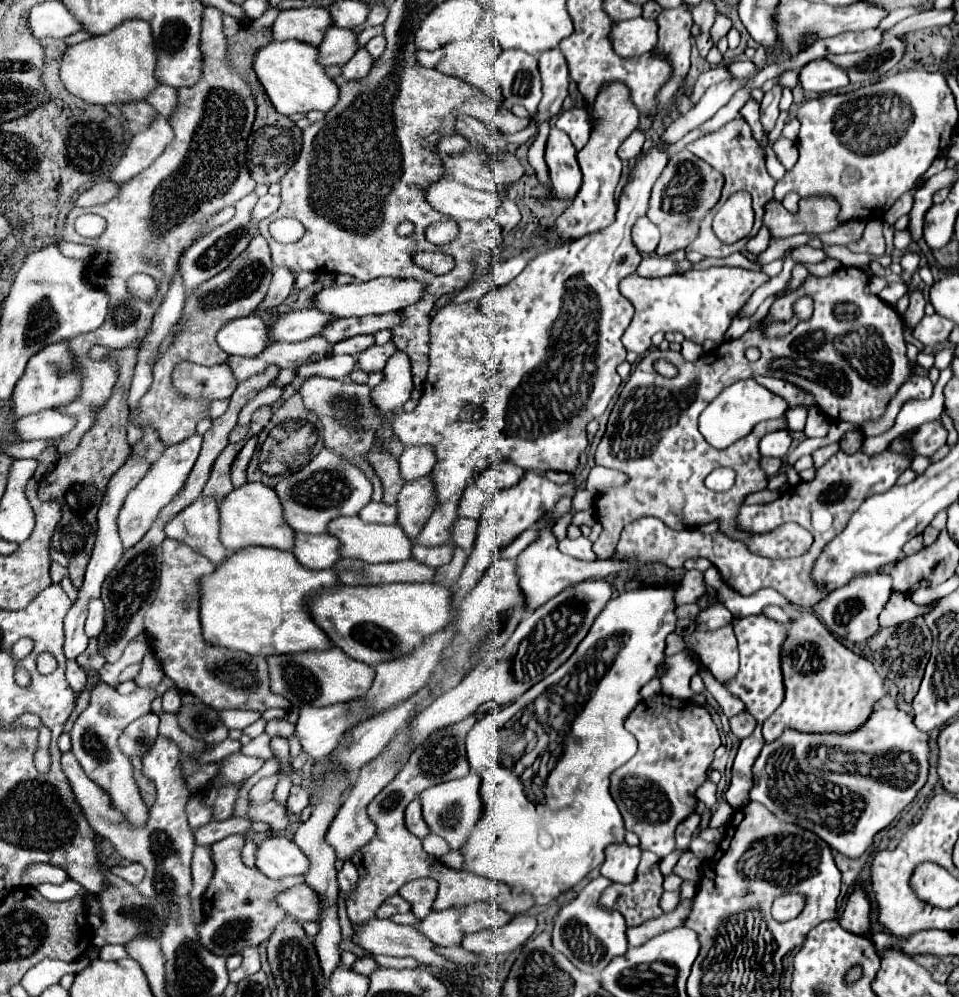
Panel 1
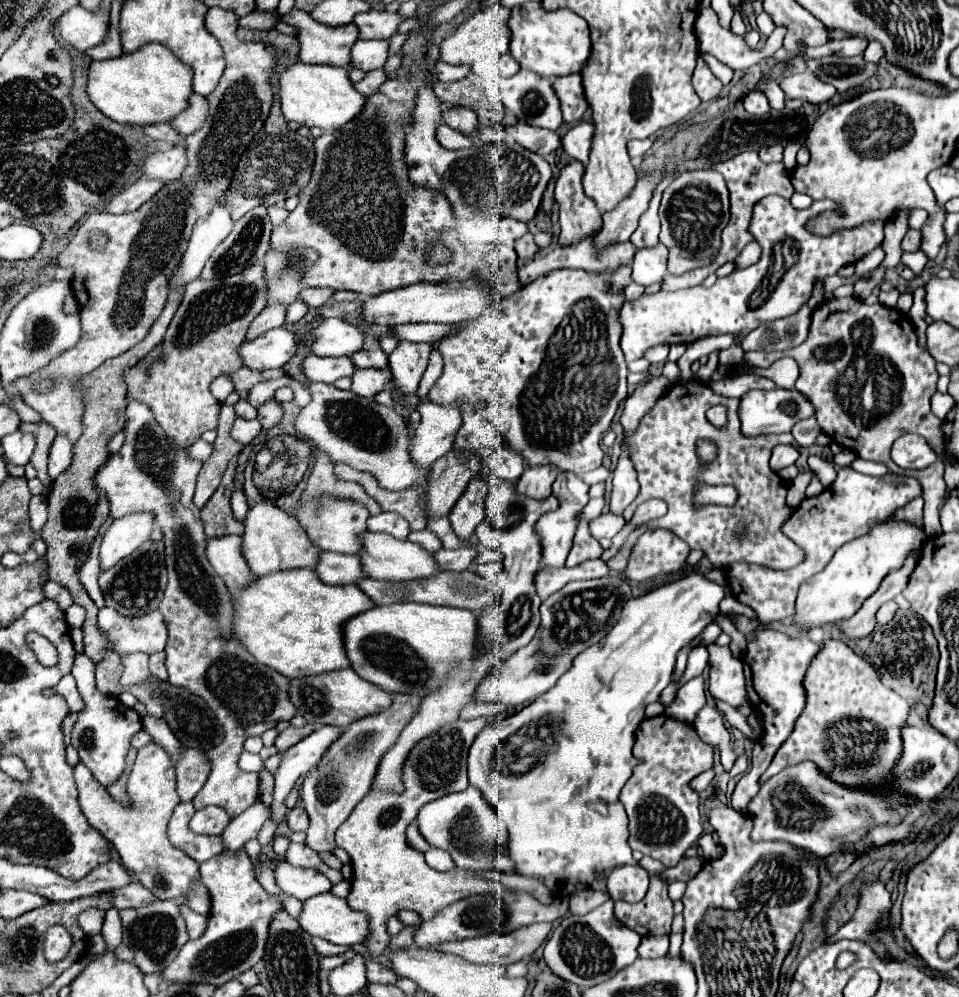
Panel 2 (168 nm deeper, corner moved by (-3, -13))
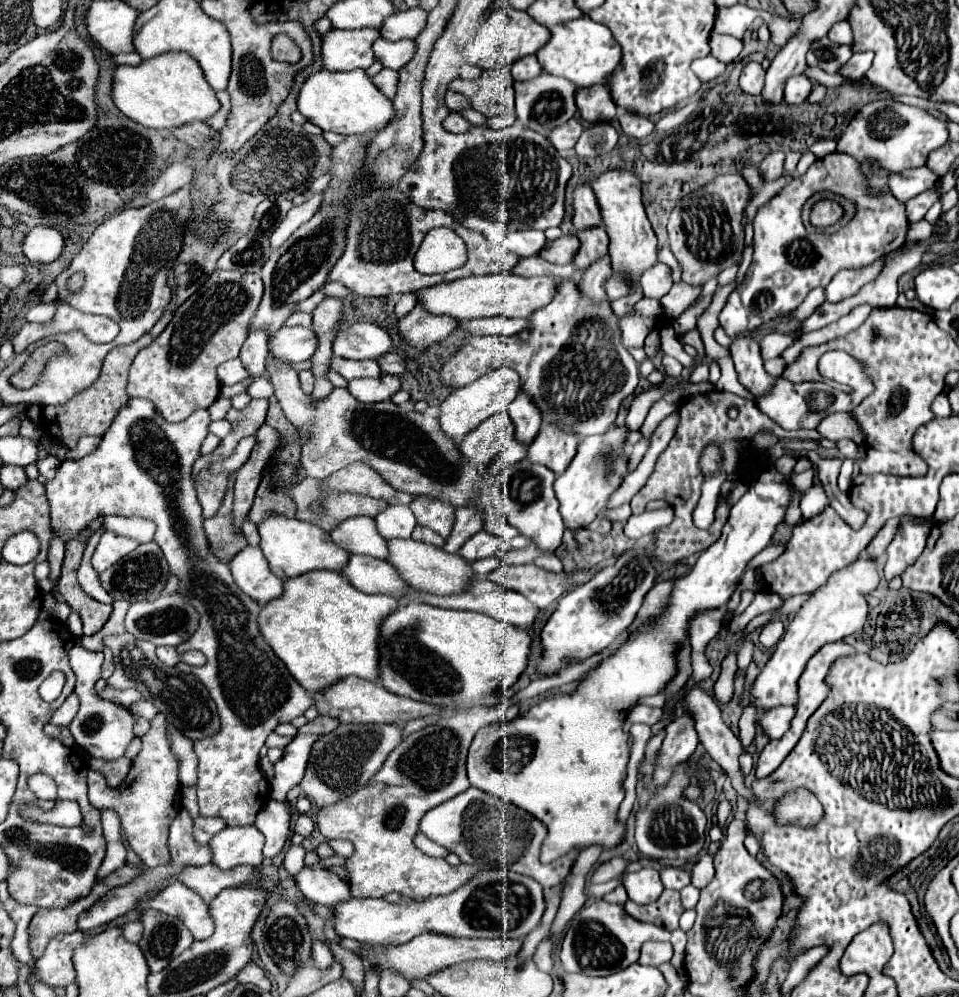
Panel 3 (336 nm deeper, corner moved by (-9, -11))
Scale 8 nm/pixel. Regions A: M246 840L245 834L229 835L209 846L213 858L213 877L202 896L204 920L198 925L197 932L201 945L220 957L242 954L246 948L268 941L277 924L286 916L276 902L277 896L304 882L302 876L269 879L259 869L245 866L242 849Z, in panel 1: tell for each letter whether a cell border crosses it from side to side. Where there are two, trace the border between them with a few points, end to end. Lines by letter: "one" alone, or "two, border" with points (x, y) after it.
A: one

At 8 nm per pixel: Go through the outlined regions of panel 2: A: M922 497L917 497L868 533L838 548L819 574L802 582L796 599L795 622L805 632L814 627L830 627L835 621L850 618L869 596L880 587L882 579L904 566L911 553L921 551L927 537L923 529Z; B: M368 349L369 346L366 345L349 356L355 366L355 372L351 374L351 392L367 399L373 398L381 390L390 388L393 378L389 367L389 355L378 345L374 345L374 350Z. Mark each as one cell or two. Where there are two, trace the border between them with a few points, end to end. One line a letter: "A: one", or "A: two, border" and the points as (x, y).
A: two, border (892, 515), (907, 520), (922, 527)
B: two, border (388, 367), (371, 367), (355, 369)

